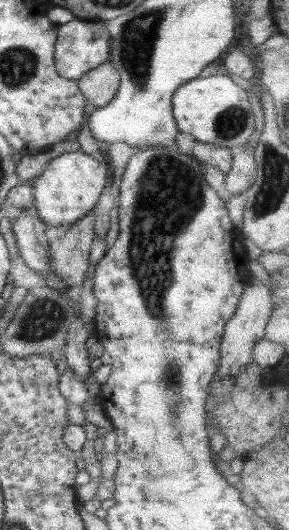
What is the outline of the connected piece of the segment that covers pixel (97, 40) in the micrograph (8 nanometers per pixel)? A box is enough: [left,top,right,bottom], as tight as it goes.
[55,18,110,80]

